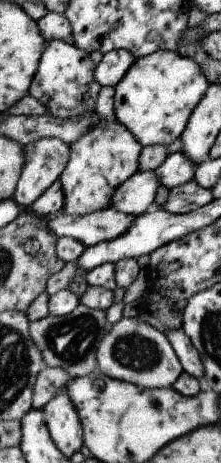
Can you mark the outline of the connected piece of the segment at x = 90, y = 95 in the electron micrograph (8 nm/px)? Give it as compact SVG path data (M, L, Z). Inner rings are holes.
M62 40L45 41L27 93L42 105L46 113L60 119L76 118L84 112L92 113L101 88L94 79L94 68L88 53L78 50L74 44Z

